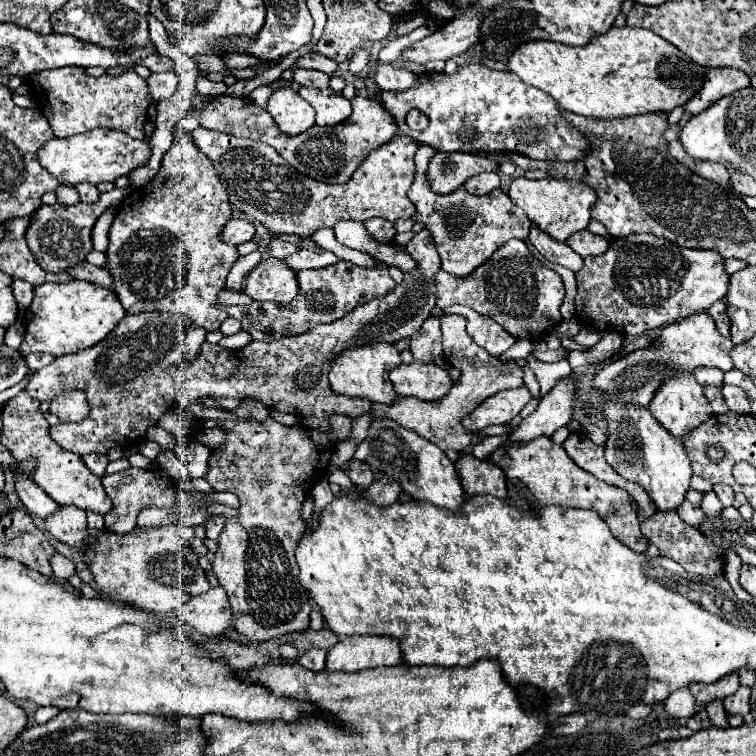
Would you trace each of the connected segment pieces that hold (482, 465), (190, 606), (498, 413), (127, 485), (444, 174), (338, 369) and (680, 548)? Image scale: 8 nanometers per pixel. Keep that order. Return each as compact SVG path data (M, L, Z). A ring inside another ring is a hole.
M462 454L454 462L454 468L468 496L492 494L500 500L506 498L506 476L490 460L478 460L472 454Z
M212 586L208 592L194 596L180 606L176 614L180 620L206 636L216 636L232 628L232 610L222 586Z
M520 386L516 390L502 390L474 408L472 414L462 420L462 424L474 434L492 424L506 424L514 416L518 416L518 412L530 402L530 398L532 394L526 386Z
M130 468L122 474L106 474L102 478L102 484L104 484L104 490L114 504L112 510L108 514L104 514L106 530L116 532L116 534L128 534L136 528L136 518L138 518L142 508L154 508L154 506L156 508L168 508L174 502L178 502L178 498L176 498L178 488L176 486L170 488L170 482L172 482L170 474L164 472L162 468L150 468L150 470Z
M436 152L428 166L428 180L436 194L454 192L470 176L496 170L498 164L486 156L462 152Z
M372 342L372 344L364 344L364 346L356 346L356 348L348 348L344 352L340 352L338 356L332 358L330 362L330 372L328 372L328 380L334 392L344 394L344 396L366 396L372 402L382 402L382 404L392 404L392 400L396 398L394 386L388 378L388 372L392 370L392 366L400 366L402 358L400 352L396 350L394 344L386 344L386 342Z
M676 510L672 512L654 512L648 520L642 522L642 534L650 544L656 544L660 554L678 562L684 570L700 576L716 576L724 572L724 550L710 542L700 530L684 524Z

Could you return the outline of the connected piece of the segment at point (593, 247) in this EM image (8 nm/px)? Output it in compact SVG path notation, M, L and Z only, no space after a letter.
M588 230L574 232L566 242L568 242L570 248L572 248L574 252L578 252L582 258L586 258L586 256L600 256L600 254L606 252L606 248L608 248L608 244L610 244L606 238L596 236L596 234L592 234L592 232L588 232Z

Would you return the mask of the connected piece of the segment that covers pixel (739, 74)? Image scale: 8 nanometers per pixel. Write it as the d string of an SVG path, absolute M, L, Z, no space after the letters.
M732 68L708 70L700 92L694 98L690 98L690 102L686 104L686 112L694 116L696 112L702 112L702 108L706 108L712 100L718 100L720 96L726 96L728 92L736 92L738 88L746 86L748 86L748 76L742 70L732 70Z

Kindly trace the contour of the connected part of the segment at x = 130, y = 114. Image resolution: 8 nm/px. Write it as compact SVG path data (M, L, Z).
M54 68L30 74L28 84L34 88L36 102L56 136L80 134L82 126L88 126L88 131L97 127L113 128L144 142L152 138L156 102L148 92L146 80L132 68L120 76L102 74L98 78L88 76L84 68Z

